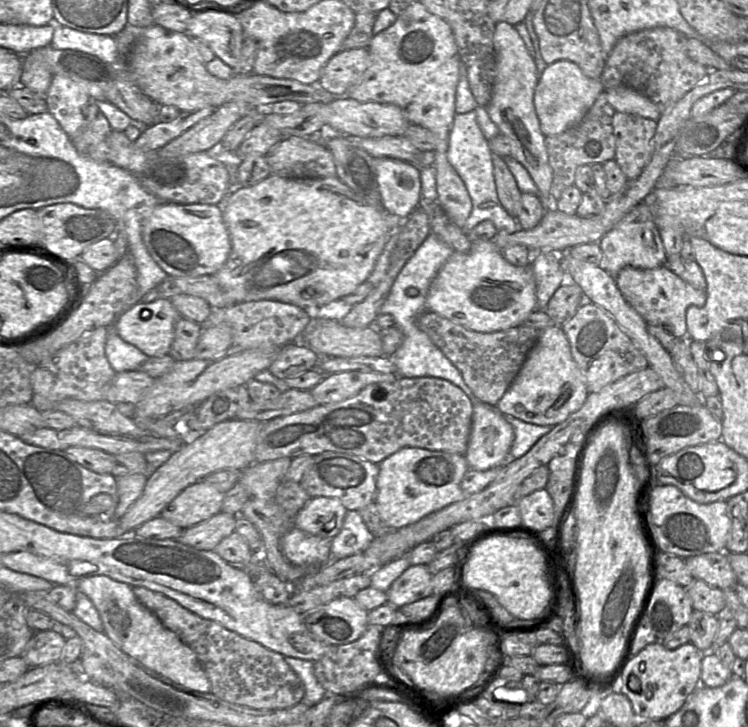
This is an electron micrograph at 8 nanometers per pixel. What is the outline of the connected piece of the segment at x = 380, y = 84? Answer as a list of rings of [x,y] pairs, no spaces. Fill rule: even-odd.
[[[420,1],[414,2],[393,25],[372,37],[368,51],[369,67],[342,97],[359,102],[394,104],[401,108],[411,124],[424,127],[436,136],[433,166],[436,170],[437,201],[449,220],[462,228],[471,213],[472,202],[462,179],[447,159],[461,64],[450,25],[445,19],[429,13]]]

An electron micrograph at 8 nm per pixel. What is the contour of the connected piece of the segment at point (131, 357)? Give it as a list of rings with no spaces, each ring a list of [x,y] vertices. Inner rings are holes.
[[[113,326],[109,327],[108,336],[105,344],[105,353],[111,367],[116,373],[136,371],[149,358],[137,347],[125,342],[116,332],[113,331]]]

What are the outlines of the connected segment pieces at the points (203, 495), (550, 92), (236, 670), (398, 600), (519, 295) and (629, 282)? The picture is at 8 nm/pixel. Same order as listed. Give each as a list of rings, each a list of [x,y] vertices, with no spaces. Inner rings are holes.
[[[200,480],[181,491],[160,515],[186,529],[220,512],[224,497],[225,493]]]
[[[560,60],[547,66],[539,77],[534,92],[534,107],[543,135],[558,135],[578,125],[604,90],[601,79],[587,77],[571,61]]]
[[[140,586],[133,587],[133,593],[141,604],[158,617],[164,627],[175,633],[182,642],[196,653],[210,681],[211,692],[218,698],[233,704],[259,710],[289,708],[302,701],[305,693],[304,685],[299,676],[287,664],[282,654],[242,637],[218,622],[194,614],[162,593]]]
[[[410,565],[387,590],[387,603],[401,607],[432,595],[432,579],[427,565]]]
[[[491,240],[472,242],[472,245],[468,251],[466,252],[454,251],[451,254],[451,256],[446,260],[446,262],[442,265],[442,267],[440,268],[440,270],[438,271],[437,275],[435,276],[430,285],[426,298],[426,308],[427,311],[435,312],[440,316],[443,316],[456,324],[459,324],[463,327],[466,327],[476,332],[495,332],[520,326],[524,323],[526,318],[537,309],[536,283],[532,270],[532,264],[528,263],[525,266],[514,266],[508,263],[504,259],[502,252]]]
[[[665,265],[653,269],[626,266],[615,276],[615,281],[627,302],[648,324],[664,327],[676,338],[688,338],[687,308],[691,305],[702,307],[707,299],[706,291],[694,288]]]

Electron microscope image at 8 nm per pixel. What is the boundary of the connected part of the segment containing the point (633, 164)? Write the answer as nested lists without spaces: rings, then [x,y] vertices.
[[[615,112],[612,118],[616,141],[615,161],[628,180],[638,177],[652,154],[657,121],[637,114]]]

